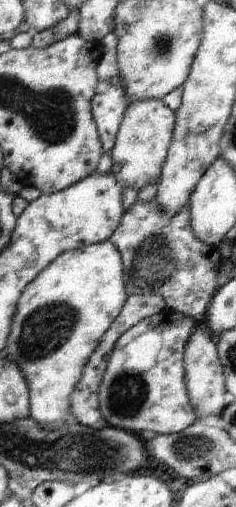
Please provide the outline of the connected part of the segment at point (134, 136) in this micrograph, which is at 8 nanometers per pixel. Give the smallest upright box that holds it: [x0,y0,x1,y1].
[110,99,175,192]

